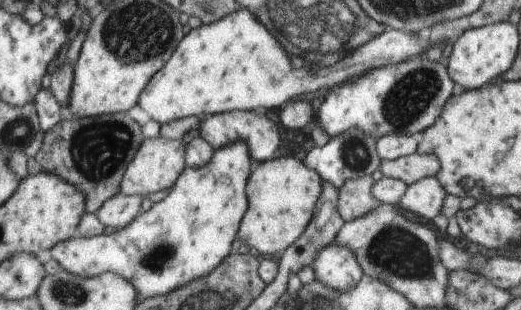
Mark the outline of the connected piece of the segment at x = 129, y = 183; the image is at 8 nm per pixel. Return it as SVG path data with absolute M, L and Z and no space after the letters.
M158 136L147 138L138 149L130 168L127 170L126 179L122 183L122 192L127 195L147 196L156 191L169 190L185 171L185 152L187 144L183 140L168 140Z

